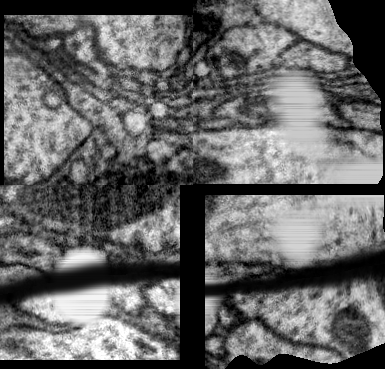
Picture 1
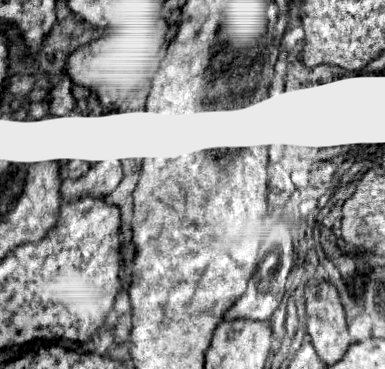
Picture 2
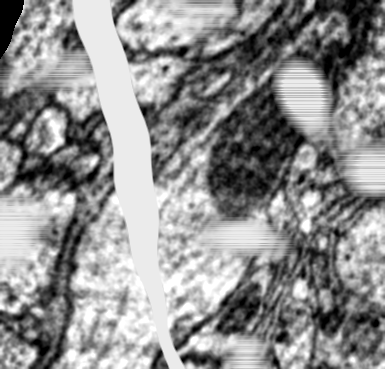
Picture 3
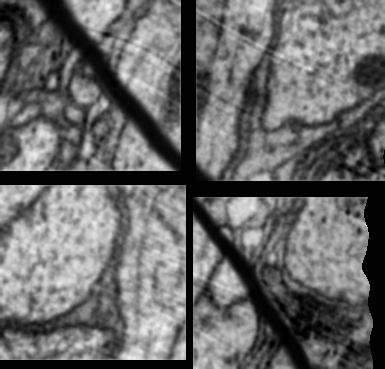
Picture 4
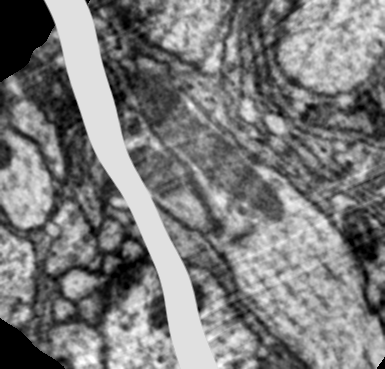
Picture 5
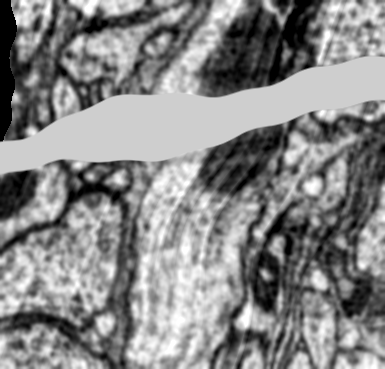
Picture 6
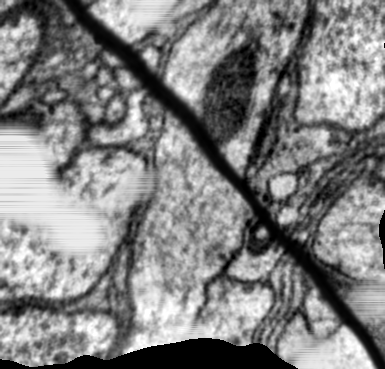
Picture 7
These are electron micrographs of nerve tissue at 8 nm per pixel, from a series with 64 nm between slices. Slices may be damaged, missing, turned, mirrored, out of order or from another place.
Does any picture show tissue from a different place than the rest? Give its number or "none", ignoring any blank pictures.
none

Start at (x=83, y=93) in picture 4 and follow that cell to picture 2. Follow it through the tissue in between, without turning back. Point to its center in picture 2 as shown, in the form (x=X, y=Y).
(x=108, y=94)

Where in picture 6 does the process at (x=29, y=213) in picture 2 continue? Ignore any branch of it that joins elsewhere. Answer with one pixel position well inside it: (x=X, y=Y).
(x=38, y=195)

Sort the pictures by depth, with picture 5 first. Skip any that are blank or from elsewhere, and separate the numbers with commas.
5, 1, 3, 6, 2, 7, 4

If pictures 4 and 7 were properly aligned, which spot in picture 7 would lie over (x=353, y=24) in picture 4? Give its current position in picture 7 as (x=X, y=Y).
(x=382, y=22)

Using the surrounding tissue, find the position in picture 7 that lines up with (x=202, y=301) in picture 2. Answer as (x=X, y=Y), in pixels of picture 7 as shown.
(x=193, y=262)

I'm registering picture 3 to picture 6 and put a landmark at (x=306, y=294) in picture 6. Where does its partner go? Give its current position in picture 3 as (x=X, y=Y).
(x=287, y=308)

